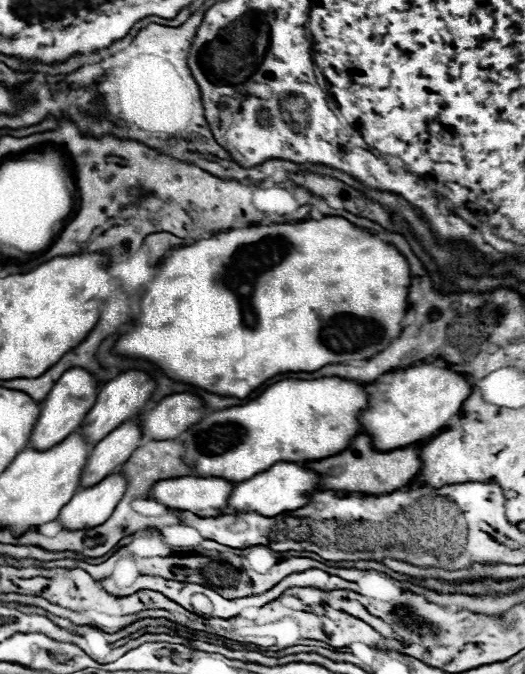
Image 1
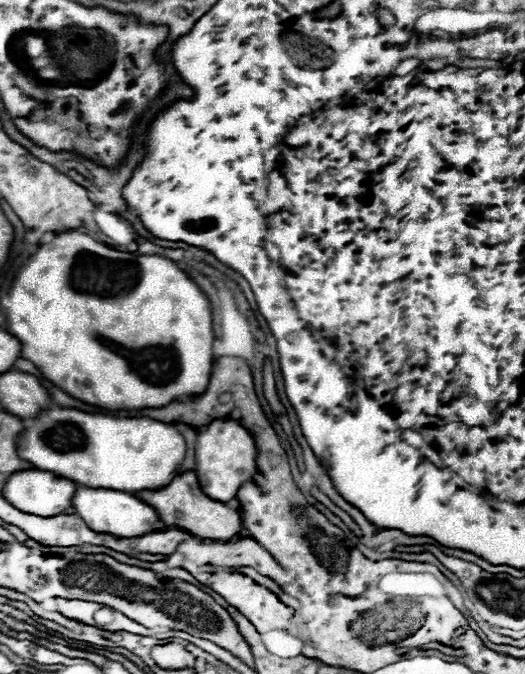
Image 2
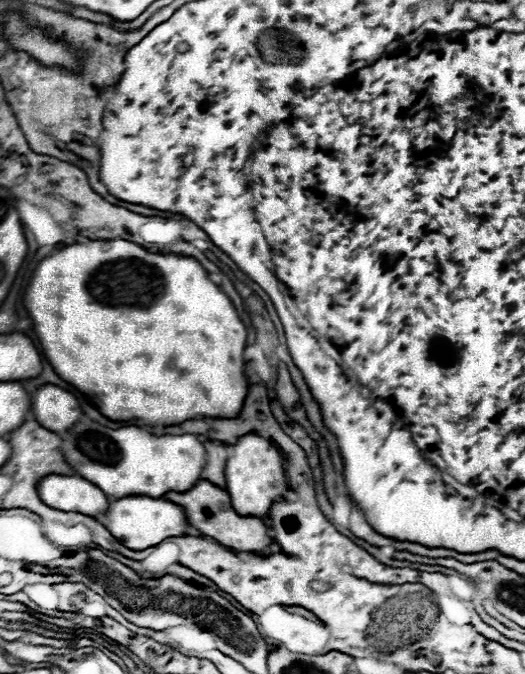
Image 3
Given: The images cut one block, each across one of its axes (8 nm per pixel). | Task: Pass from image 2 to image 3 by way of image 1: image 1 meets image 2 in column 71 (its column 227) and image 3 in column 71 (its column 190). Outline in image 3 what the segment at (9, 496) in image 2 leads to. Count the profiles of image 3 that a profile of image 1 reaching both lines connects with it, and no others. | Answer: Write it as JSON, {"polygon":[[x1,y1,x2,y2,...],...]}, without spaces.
{"polygon":[[46,476,36,488,40,500,54,510,94,516,108,508,108,496,80,476]]}

